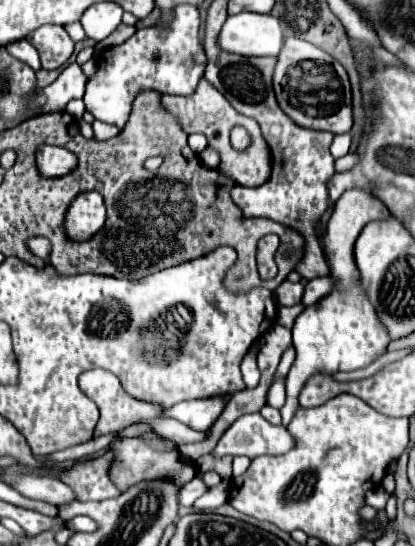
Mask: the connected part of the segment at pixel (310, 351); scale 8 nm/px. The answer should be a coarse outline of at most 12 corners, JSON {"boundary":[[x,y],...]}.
{"boundary":[[345,191],[323,235],[333,291],[295,319],[283,425],[313,373],[367,367],[385,351],[353,243],[389,209]]}

